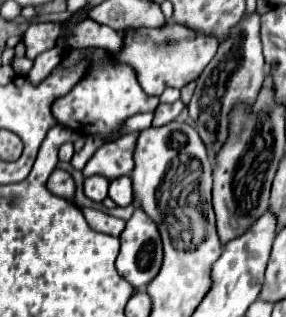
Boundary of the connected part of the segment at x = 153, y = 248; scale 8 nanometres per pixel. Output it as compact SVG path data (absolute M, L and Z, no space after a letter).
M136 209L120 233L120 241L122 247L116 259L116 269L132 287L144 289L162 265L158 227L142 209Z

